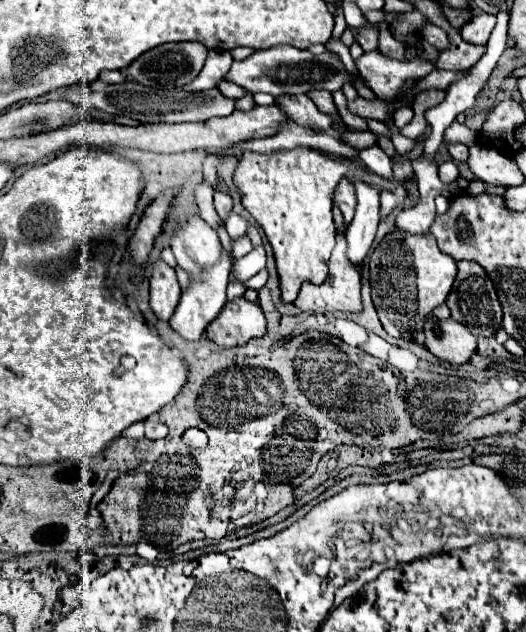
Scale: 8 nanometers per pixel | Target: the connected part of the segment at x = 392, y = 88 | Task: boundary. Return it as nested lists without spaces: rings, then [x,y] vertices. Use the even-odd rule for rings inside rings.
[[[365,52],[355,60],[357,74],[375,92],[375,96],[391,102],[397,98],[401,84],[407,78],[425,78],[431,72],[431,62],[415,58],[409,62],[391,60],[379,52]]]

